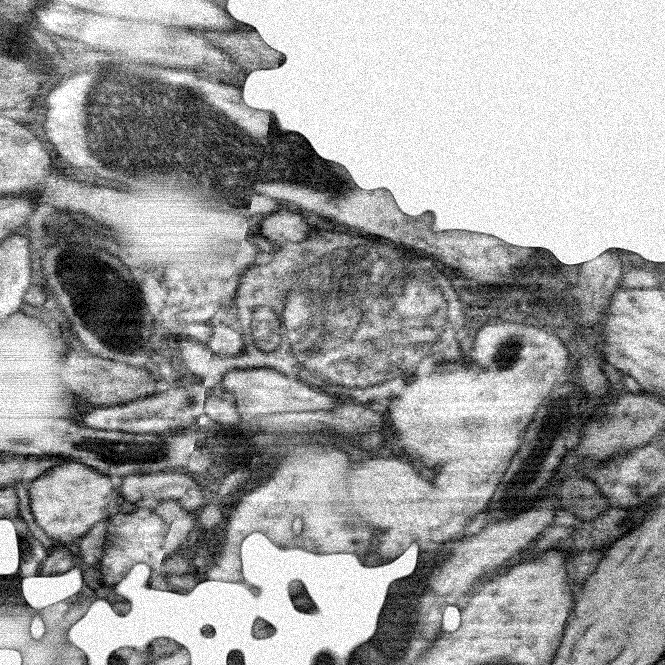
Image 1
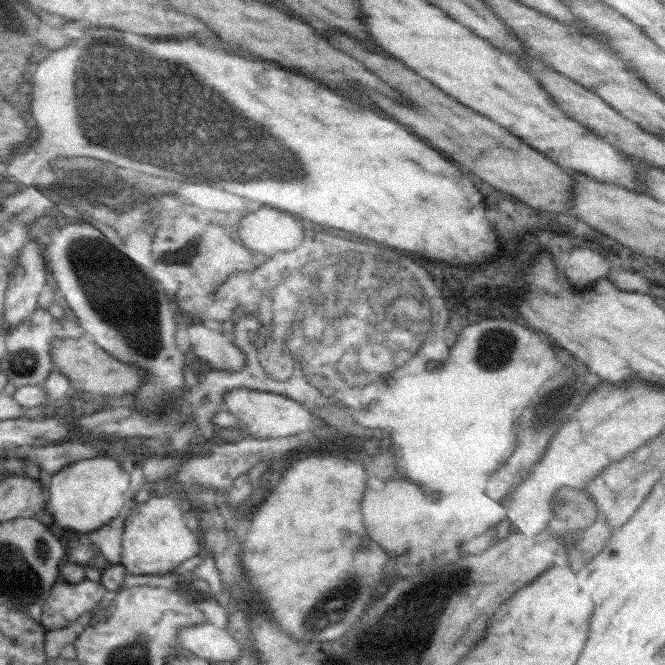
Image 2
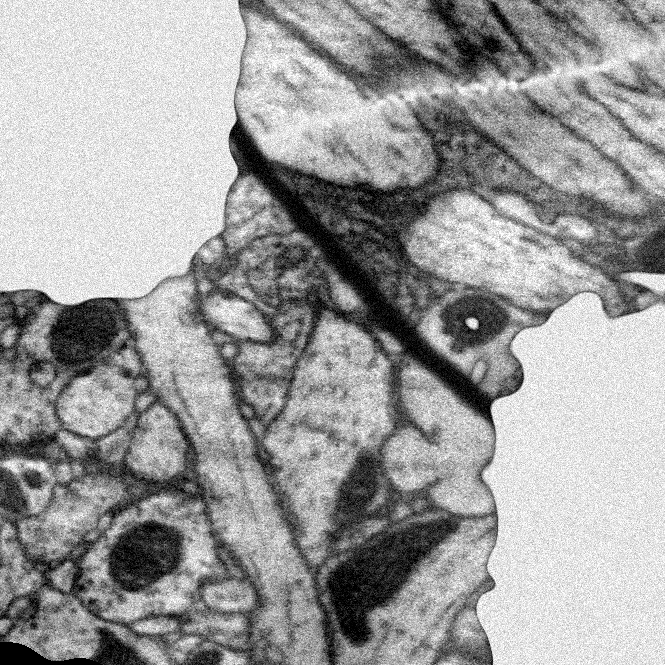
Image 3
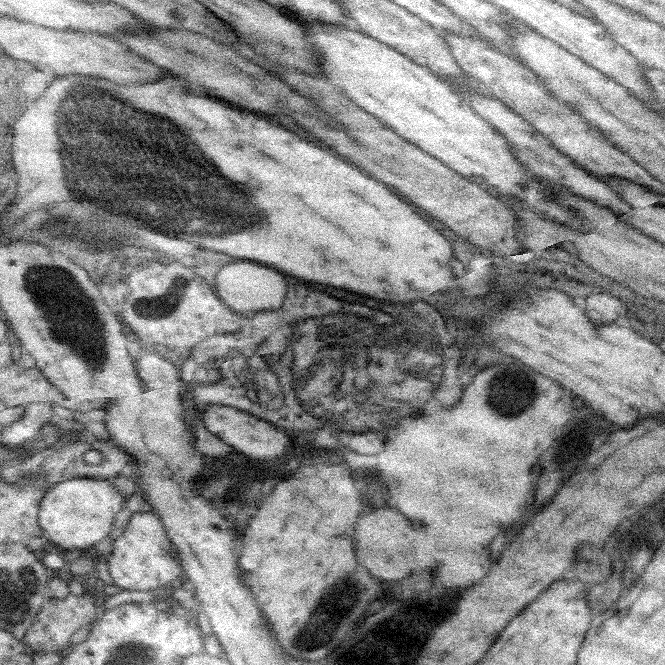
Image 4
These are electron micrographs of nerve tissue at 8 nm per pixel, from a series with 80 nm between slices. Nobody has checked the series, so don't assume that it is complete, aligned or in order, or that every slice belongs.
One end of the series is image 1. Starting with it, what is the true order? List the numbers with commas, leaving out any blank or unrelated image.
1, 2, 4, 3

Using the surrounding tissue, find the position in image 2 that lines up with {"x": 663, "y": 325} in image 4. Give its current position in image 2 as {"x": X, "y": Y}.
{"x": 648, "y": 273}

